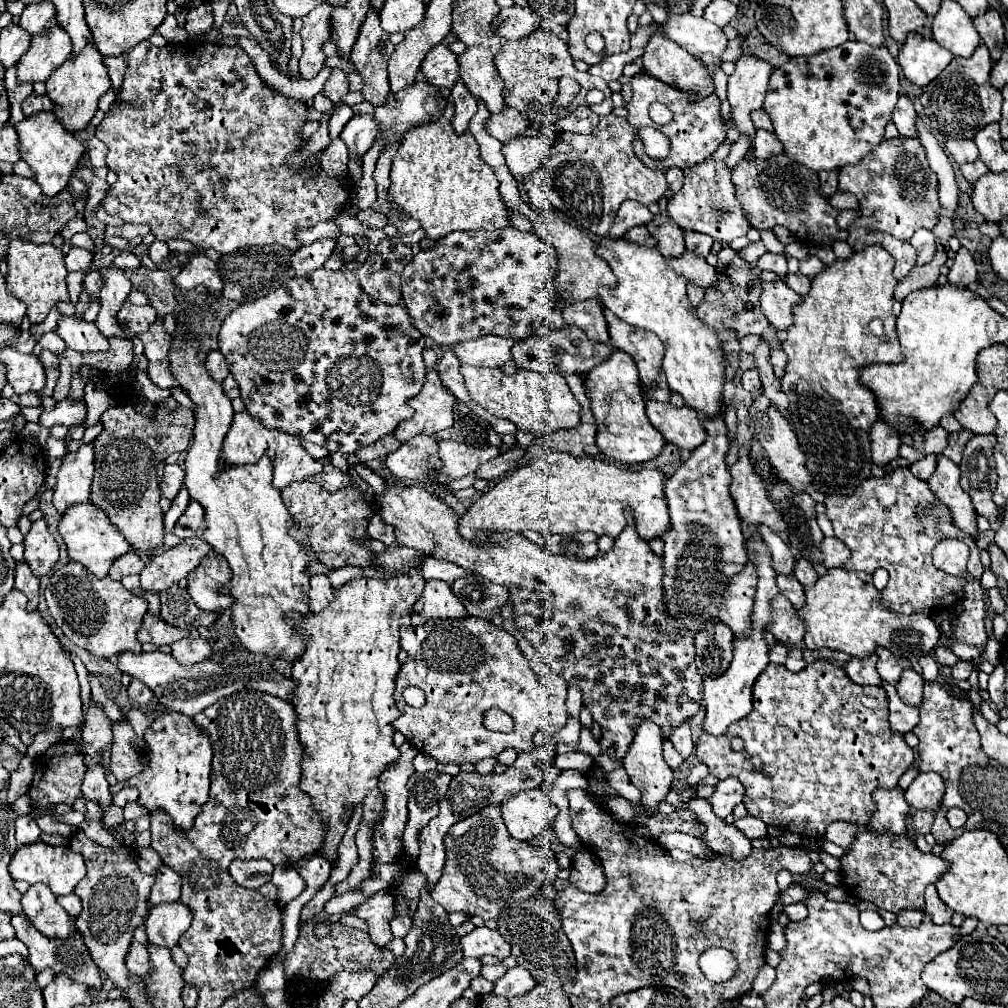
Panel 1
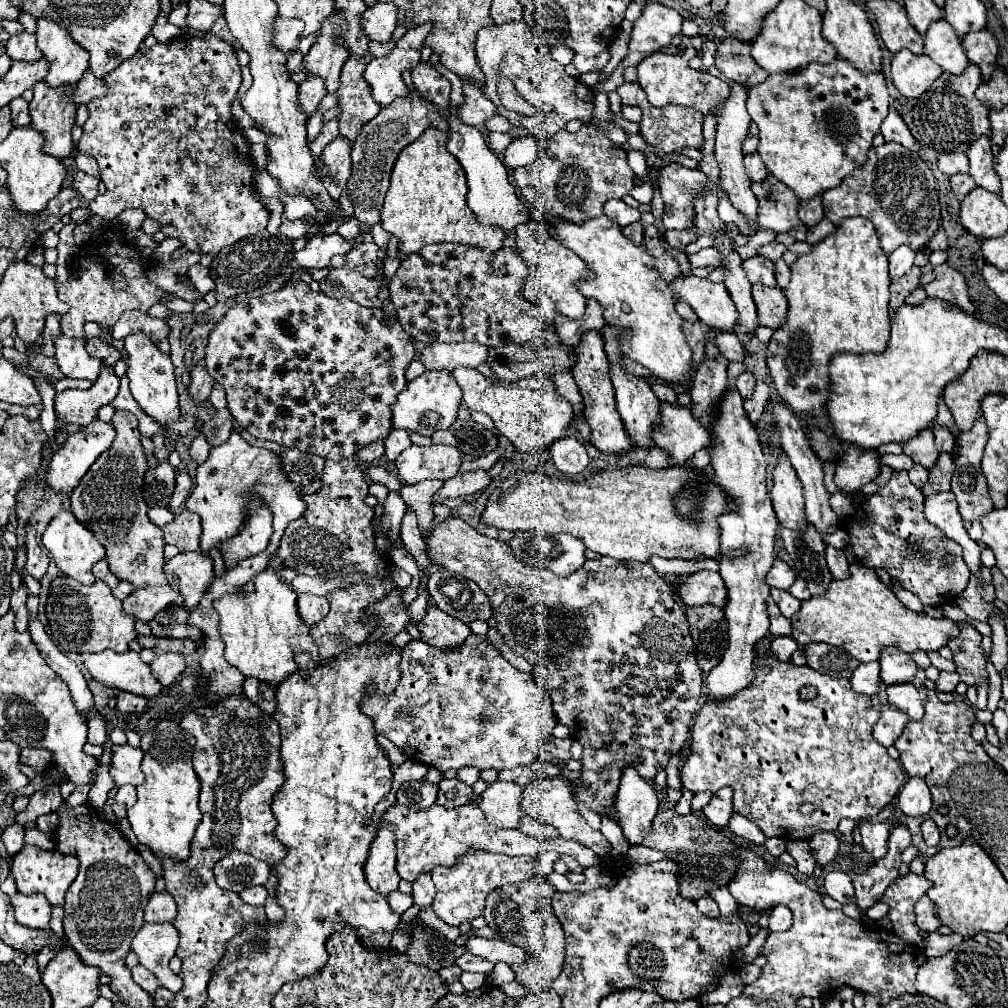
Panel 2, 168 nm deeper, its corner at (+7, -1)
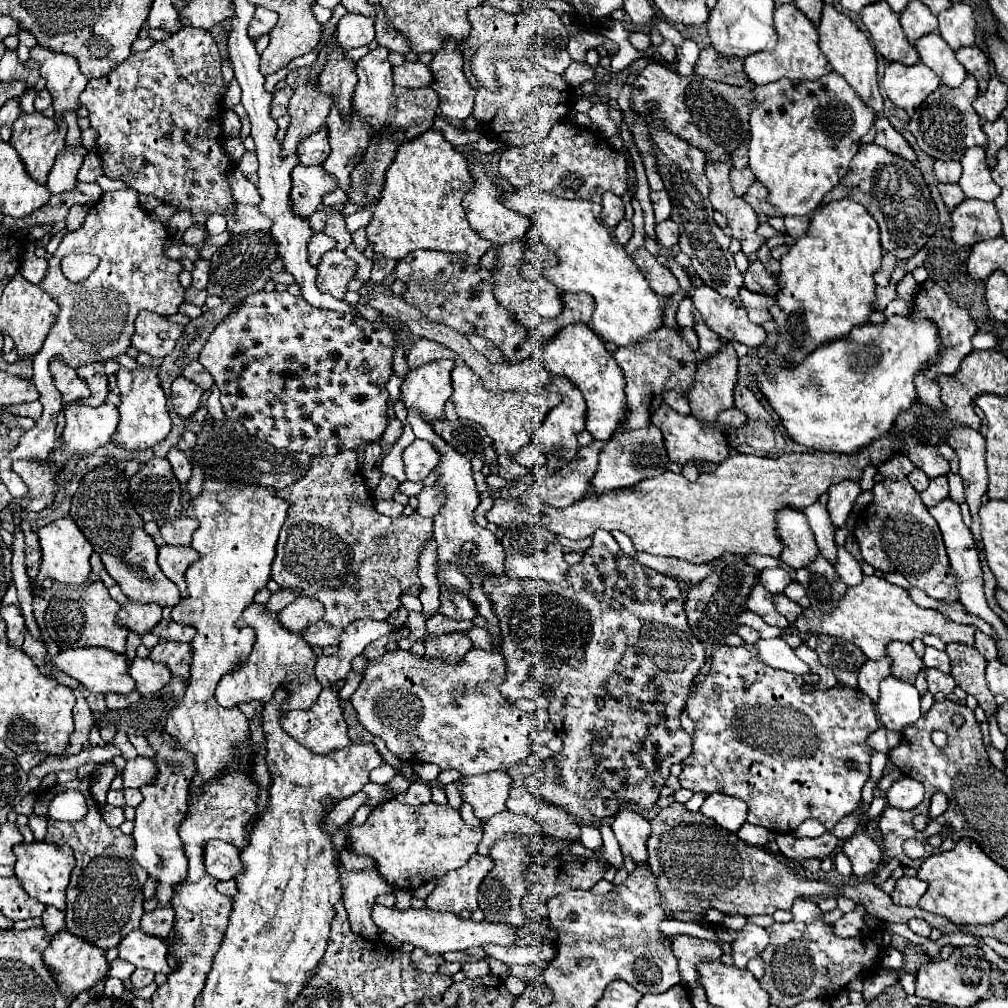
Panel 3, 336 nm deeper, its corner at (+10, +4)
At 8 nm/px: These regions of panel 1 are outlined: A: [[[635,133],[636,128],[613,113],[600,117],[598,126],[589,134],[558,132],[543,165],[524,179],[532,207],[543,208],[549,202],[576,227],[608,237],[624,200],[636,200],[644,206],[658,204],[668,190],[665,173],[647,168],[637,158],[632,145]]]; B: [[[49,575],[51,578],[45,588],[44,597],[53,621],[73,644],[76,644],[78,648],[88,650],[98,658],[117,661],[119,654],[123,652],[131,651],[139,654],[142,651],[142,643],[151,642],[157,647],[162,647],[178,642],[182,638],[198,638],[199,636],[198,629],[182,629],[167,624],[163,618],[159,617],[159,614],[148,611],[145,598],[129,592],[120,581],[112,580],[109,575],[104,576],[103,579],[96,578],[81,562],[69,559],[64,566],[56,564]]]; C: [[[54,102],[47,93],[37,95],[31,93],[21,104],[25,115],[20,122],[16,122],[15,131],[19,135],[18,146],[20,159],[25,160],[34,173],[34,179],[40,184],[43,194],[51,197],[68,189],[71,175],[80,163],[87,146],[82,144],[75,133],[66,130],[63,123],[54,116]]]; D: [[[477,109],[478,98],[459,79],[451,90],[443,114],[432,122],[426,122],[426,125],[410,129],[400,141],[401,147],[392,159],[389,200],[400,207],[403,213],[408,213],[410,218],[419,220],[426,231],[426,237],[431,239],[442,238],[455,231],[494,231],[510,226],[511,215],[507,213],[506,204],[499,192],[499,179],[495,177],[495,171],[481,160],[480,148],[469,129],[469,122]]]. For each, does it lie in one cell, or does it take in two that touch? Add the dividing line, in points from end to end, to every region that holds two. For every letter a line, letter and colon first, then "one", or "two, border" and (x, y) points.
A: one
B: two, border (147, 611), (142, 615), (141, 623), (136, 633), (136, 638), (141, 643)
C: two, border (53, 110), (39, 110), (30, 116), (25, 116)
D: two, border (449, 99), (454, 106), (454, 113), (450, 120), (452, 127), (457, 133), (468, 129)

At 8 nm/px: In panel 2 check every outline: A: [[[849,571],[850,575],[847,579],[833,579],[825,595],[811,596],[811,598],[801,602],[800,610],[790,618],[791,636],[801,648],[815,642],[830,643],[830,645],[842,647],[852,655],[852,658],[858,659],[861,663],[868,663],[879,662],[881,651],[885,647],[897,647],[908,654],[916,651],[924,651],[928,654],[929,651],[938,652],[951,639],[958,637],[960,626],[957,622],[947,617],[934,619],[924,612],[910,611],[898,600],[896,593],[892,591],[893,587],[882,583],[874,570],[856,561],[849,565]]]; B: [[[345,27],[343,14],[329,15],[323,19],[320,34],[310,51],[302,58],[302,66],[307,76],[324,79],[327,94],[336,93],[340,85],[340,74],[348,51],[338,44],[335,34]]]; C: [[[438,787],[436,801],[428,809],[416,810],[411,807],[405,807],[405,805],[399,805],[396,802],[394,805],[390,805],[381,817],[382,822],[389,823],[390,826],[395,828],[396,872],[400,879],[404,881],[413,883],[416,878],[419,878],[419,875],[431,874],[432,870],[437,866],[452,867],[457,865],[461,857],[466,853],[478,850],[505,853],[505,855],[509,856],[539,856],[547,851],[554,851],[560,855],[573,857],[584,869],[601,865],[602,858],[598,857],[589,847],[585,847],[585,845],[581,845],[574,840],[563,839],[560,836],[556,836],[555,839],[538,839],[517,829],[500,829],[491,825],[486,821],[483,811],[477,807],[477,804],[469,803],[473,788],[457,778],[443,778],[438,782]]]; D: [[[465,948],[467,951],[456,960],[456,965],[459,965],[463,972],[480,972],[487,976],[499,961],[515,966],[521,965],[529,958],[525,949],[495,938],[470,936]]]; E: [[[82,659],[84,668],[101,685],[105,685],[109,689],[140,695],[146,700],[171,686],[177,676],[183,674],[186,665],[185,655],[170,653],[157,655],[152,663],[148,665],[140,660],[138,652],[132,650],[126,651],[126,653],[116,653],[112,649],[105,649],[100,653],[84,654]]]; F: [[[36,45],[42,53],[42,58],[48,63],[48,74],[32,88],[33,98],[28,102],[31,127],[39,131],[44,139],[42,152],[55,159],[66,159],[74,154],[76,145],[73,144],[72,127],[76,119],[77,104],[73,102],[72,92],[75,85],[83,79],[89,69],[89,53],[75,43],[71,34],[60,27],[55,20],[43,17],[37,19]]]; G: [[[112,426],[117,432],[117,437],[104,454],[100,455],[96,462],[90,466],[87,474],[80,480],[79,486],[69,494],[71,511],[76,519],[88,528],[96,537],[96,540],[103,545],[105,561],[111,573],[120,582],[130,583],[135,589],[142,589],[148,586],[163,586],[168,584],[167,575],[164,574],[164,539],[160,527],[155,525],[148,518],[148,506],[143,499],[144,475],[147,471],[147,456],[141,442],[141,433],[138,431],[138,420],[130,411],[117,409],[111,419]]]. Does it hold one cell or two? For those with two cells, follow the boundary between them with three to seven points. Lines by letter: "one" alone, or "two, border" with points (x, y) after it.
A: one
B: one
C: two, border (435, 803), (446, 807), (469, 804)
D: two, border (467, 950), (481, 957), (495, 963)
E: two, border (149, 665), (151, 675), (161, 686), (162, 690)
F: two, border (44, 81), (51, 87), (64, 84), (74, 86)
G: one

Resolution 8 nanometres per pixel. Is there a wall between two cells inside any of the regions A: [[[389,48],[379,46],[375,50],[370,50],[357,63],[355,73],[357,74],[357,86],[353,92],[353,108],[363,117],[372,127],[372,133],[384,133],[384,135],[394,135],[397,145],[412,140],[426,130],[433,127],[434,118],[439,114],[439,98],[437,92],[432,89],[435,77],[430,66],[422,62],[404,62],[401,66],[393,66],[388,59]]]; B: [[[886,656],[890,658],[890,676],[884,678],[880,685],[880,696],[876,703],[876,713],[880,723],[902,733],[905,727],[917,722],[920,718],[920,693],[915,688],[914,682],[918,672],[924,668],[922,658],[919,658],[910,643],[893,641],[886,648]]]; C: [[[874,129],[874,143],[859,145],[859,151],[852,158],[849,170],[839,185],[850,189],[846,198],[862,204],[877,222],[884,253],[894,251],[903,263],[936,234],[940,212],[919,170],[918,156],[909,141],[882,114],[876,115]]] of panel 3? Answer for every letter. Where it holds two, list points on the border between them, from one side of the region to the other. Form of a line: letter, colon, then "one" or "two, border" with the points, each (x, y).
A: two, border (394, 66), (392, 68), (392, 79), (398, 85), (413, 88), (431, 87)
B: two, border (890, 675), (902, 680), (913, 684)
C: two, border (873, 143), (881, 145), (899, 154), (906, 160), (916, 163)

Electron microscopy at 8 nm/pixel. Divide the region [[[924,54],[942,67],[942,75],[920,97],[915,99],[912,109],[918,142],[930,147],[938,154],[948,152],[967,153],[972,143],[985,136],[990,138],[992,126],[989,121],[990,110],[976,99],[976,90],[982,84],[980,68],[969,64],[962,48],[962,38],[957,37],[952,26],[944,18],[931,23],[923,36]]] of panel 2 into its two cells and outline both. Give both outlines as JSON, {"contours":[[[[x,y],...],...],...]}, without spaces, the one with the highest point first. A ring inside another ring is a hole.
{"contours":[[[[944,18],[931,23],[923,36],[924,54],[942,67],[943,72],[960,75],[969,62],[962,48],[962,38],[957,37]]],[[[969,64],[966,70],[960,75],[942,72],[942,75],[934,81],[934,84],[932,84],[928,91],[925,91],[920,98],[915,99],[912,115],[914,125],[916,125],[917,135],[919,135],[918,142],[922,147],[926,145],[926,147],[934,149],[938,154],[948,152],[967,153],[968,148],[980,136],[990,138],[992,132],[992,126],[989,121],[990,110],[985,105],[980,104],[975,96],[976,90],[982,83],[980,68],[977,68],[976,65]]]]}

